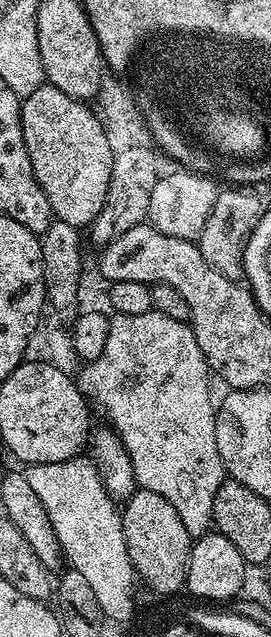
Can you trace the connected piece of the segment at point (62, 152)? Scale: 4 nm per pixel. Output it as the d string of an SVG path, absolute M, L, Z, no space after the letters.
M44 82L37 90L33 90L33 94L22 97L19 109L25 150L29 150L29 162L41 190L45 198L49 198L52 217L69 222L69 226L80 230L90 226L97 214L101 214L101 206L105 206L109 194L109 178L115 161L100 117L87 108L90 107L84 101L74 100L69 94Z

